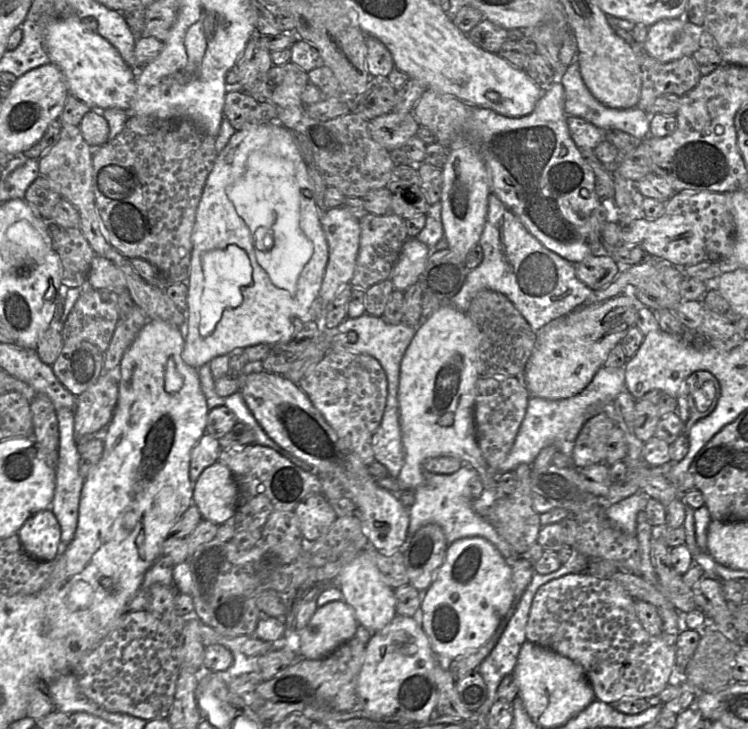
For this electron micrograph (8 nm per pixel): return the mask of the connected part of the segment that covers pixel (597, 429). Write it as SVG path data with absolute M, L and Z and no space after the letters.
M605 411L588 419L573 445L571 455L573 466L585 468L593 464L605 463L606 441L615 426L615 421Z

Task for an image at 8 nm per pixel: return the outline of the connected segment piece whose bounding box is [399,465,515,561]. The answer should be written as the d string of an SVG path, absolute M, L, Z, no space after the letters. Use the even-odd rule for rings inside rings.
M463 465L452 474L424 474L424 482L414 489L415 502L409 508L408 538L399 547L400 552L405 552L409 545L409 537L420 527L428 523L435 523L443 529L448 546L461 538L483 537L500 551L506 561L511 554L515 554L510 544L499 536L493 525L478 515L473 508L474 497L472 495L471 480L477 475L477 471L469 465Z

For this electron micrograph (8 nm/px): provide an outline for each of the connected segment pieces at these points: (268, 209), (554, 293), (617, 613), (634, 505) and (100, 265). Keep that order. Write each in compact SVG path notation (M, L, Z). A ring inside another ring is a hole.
M271 122L235 131L226 147L217 154L213 169L203 188L192 229L190 272L186 282L188 286L186 309L188 331L181 352L181 357L187 365L199 369L216 356L230 355L236 349L245 349L260 343L267 343L272 347L277 343L288 341L301 330L302 325L309 321L312 305L319 297L329 259L329 246L321 223L321 216L314 199L314 185L309 176L308 165L305 163L290 130L278 122ZM228 154L232 155L231 161L227 160ZM259 227L270 228L273 233L274 244L270 250L260 250L254 246L253 235Z
M492 192L488 195L486 222L478 244L483 251L481 263L467 272L461 289L449 301L459 311L467 312L472 299L479 291L484 289L493 290L505 295L526 319L531 328L538 331L550 321L582 307L584 301L593 292L577 278L575 264L542 245L525 228L519 218Z
M567 574L560 578L551 580L539 587L530 609L529 618L526 625L526 640L549 648L560 655L563 655L579 663L594 690L596 699L611 704L626 698L650 698L662 692L668 684L676 677L676 645L668 644L663 634L658 636L650 635L641 625L635 611L635 599L616 581L612 579L600 579L588 574Z
M638 491L617 503L606 508L607 517L629 535L636 535L637 514L645 510L649 496L643 491Z
M95 255L87 275L86 283L95 289L106 289L120 295L127 291L124 274L108 259Z

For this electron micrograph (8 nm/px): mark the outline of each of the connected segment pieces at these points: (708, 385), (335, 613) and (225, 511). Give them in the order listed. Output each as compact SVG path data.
M696 371L682 382L677 393L676 412L683 422L683 433L689 434L698 420L716 408L720 394L719 381L709 371Z
M343 600L318 607L299 632L299 656L310 660L325 658L355 637L358 625L353 609Z
M219 460L207 467L194 483L193 504L203 519L218 526L232 521L238 488L231 470Z

